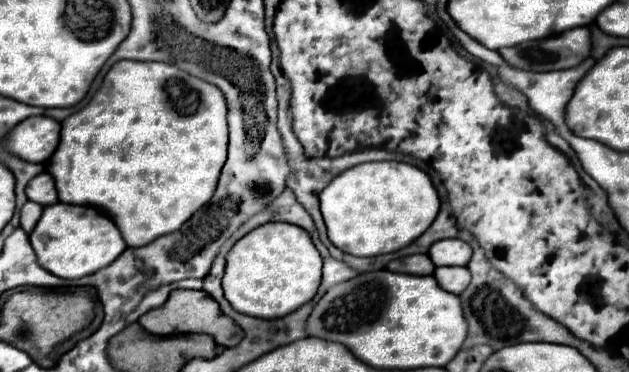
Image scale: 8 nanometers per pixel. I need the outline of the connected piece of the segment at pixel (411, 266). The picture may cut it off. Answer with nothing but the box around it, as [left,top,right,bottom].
[386,254,436,276]

